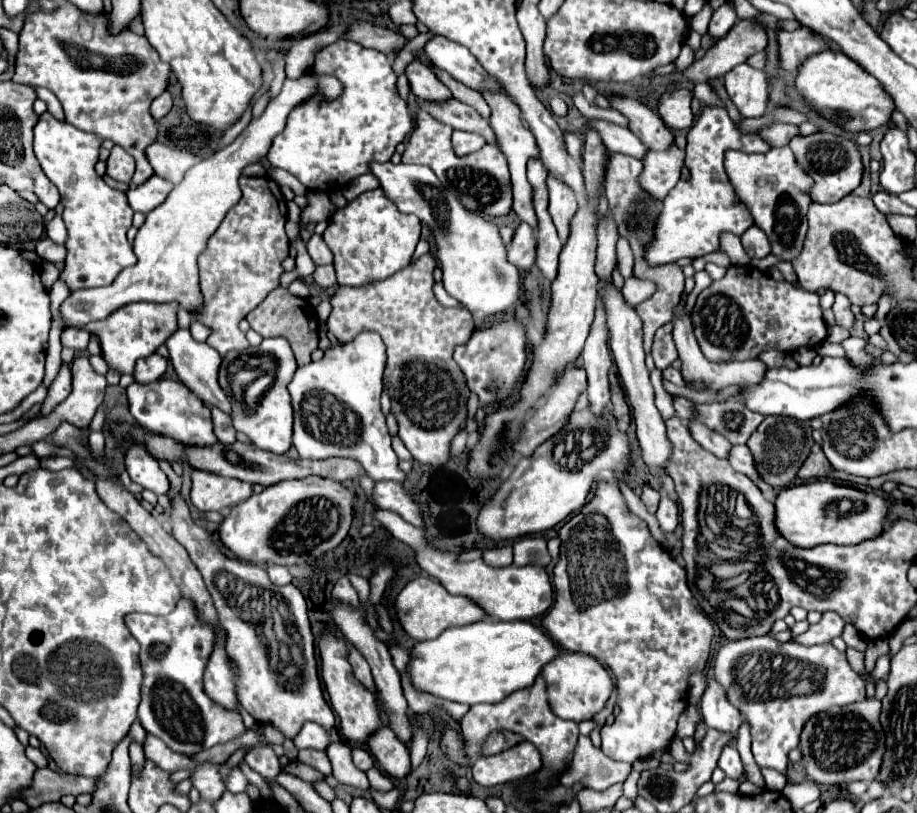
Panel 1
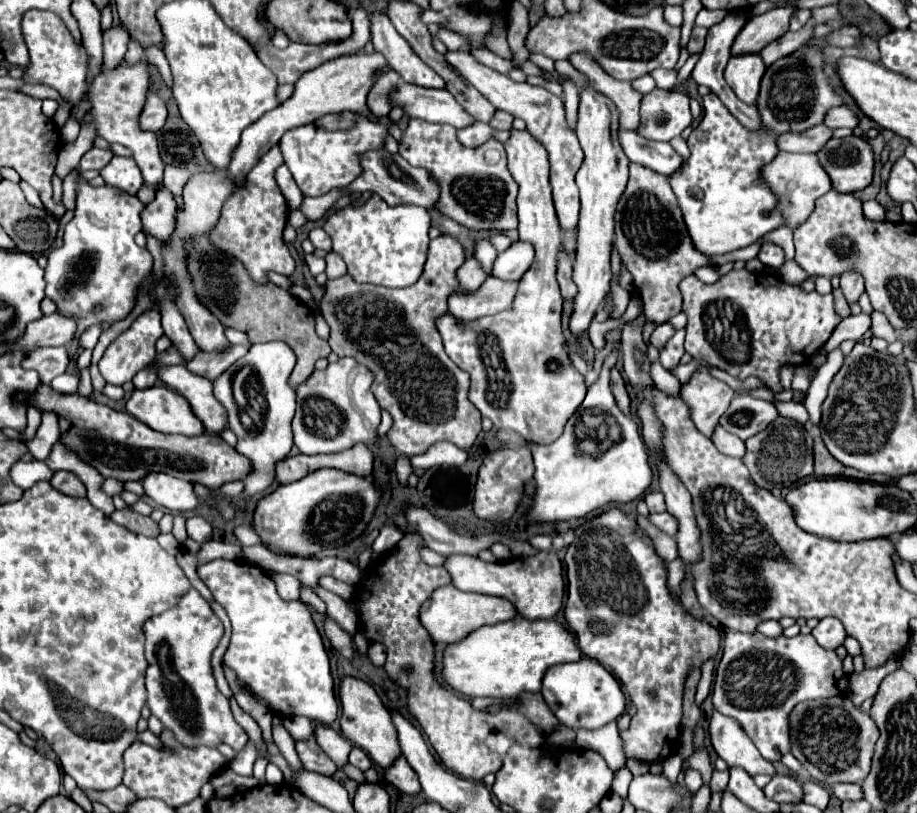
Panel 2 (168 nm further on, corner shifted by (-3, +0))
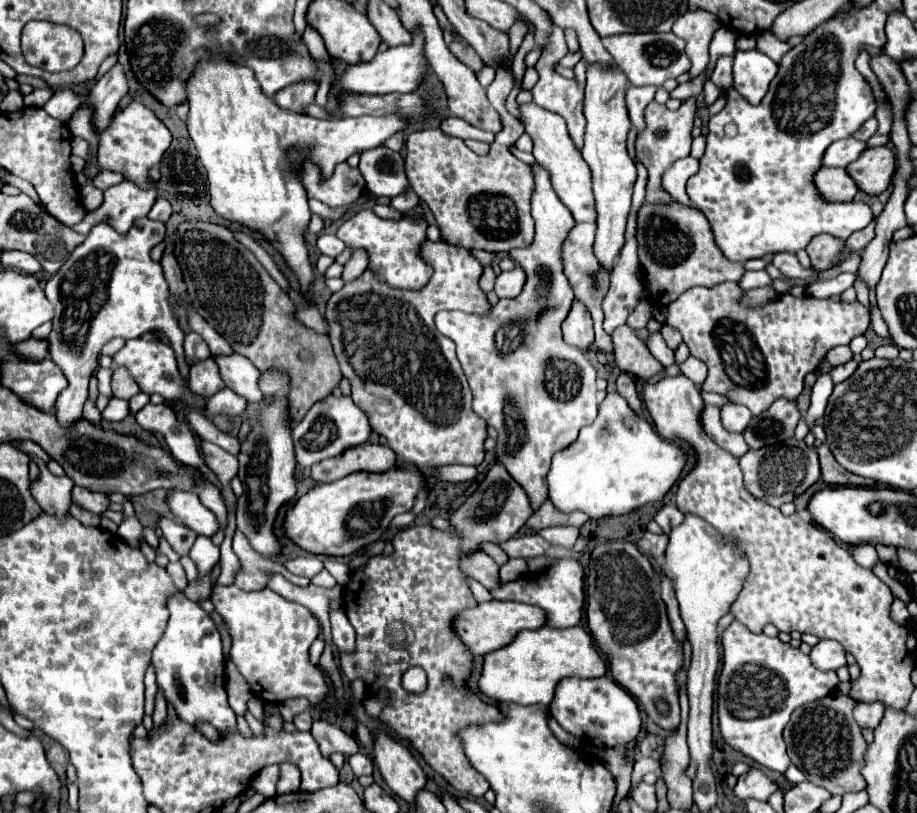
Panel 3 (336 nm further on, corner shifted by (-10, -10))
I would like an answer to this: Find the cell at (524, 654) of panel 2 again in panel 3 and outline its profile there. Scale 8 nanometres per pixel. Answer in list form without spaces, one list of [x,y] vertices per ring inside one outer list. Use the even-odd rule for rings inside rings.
[[[542,626],[538,630],[524,630],[518,632],[516,638],[506,644],[504,648],[498,648],[496,652],[488,652],[484,656],[484,664],[482,664],[482,672],[478,678],[478,690],[490,698],[500,702],[514,702],[520,706],[532,706],[532,704],[544,704],[548,706],[552,702],[554,696],[554,688],[556,684],[566,678],[566,676],[578,676],[578,678],[598,678],[604,676],[608,670],[606,660],[600,656],[598,648],[592,644],[592,638],[588,634],[588,630],[584,626],[572,626],[572,628],[550,628],[550,626]]]

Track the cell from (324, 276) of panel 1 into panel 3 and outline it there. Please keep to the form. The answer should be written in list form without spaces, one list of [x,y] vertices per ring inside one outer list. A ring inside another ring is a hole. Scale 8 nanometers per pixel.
[[[360,250],[354,252],[352,258],[344,264],[344,272],[342,272],[342,280],[344,280],[344,284],[348,284],[348,282],[356,280],[360,274],[364,274],[366,264],[368,264],[368,256],[366,256],[366,252],[364,252],[364,250],[362,250],[362,252],[360,252]]]

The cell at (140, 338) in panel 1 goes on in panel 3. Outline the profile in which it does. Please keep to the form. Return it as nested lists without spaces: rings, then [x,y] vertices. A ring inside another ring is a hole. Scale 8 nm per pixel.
[[[116,368],[112,374],[112,394],[116,398],[124,398],[130,400],[134,394],[138,394],[140,388],[138,384],[128,376],[126,368]]]

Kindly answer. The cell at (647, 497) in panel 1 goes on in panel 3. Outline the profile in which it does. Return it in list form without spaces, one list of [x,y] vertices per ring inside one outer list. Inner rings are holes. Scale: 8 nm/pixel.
[[[664,506],[662,510],[656,512],[654,520],[660,524],[660,528],[668,534],[672,528],[676,528],[682,520],[684,520],[684,514],[676,508],[676,506]]]

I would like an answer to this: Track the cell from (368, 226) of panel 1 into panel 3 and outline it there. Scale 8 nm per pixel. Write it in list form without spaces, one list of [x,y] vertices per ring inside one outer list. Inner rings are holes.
[[[370,208],[358,210],[350,216],[336,232],[336,236],[352,250],[366,250],[368,252],[368,268],[378,280],[384,280],[392,288],[400,290],[418,290],[428,284],[432,278],[432,266],[420,256],[422,242],[426,242],[426,216],[410,218],[402,216],[400,220],[388,220],[376,216]]]

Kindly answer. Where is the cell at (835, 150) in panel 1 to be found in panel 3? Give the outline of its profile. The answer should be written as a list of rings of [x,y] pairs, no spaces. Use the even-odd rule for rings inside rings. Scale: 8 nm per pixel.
[[[886,146],[868,148],[860,154],[860,160],[848,164],[846,172],[858,182],[858,190],[868,196],[878,196],[890,186],[894,174],[894,154]]]

